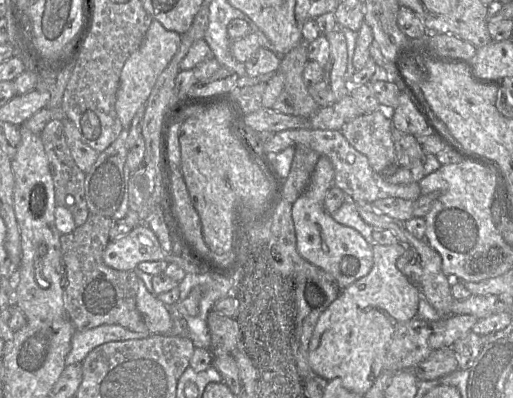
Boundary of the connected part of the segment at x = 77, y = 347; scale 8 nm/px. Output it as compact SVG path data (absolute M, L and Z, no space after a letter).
M104 324L84 331L76 330L71 340L71 348L66 356L66 366L81 363L87 354L99 345L117 339L131 340L146 338L150 334L146 332L133 332L117 324Z

